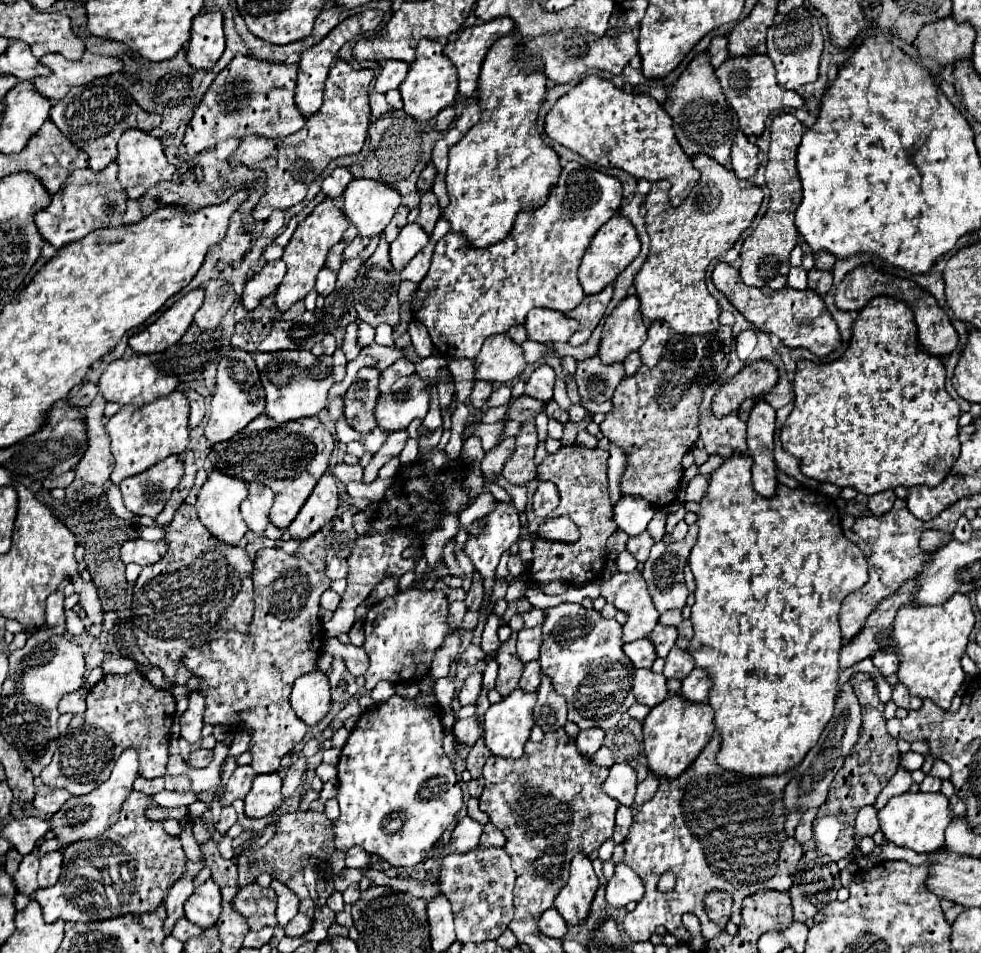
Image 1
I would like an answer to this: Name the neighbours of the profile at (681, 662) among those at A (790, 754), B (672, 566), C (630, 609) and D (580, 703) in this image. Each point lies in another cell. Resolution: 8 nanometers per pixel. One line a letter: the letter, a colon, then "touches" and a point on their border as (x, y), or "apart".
A: touches (690, 657)
B: apart
C: apart
D: apart

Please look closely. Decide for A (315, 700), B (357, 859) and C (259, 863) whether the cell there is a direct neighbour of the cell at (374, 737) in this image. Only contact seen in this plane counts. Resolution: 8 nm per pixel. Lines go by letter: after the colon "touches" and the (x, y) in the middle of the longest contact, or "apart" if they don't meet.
A: apart
B: touches (361, 847)
C: touches (333, 836)

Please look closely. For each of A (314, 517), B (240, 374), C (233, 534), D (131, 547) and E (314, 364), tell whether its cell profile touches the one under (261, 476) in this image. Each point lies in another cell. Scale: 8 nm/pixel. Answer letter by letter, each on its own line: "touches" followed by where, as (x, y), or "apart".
A: touches (307, 498)
B: touches (238, 431)
C: touches (229, 475)
D: apart
E: touches (286, 421)

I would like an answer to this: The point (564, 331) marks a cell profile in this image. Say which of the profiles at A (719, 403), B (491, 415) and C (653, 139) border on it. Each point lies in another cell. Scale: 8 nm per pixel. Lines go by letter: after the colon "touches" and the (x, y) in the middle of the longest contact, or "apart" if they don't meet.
A: apart
B: apart
C: apart

